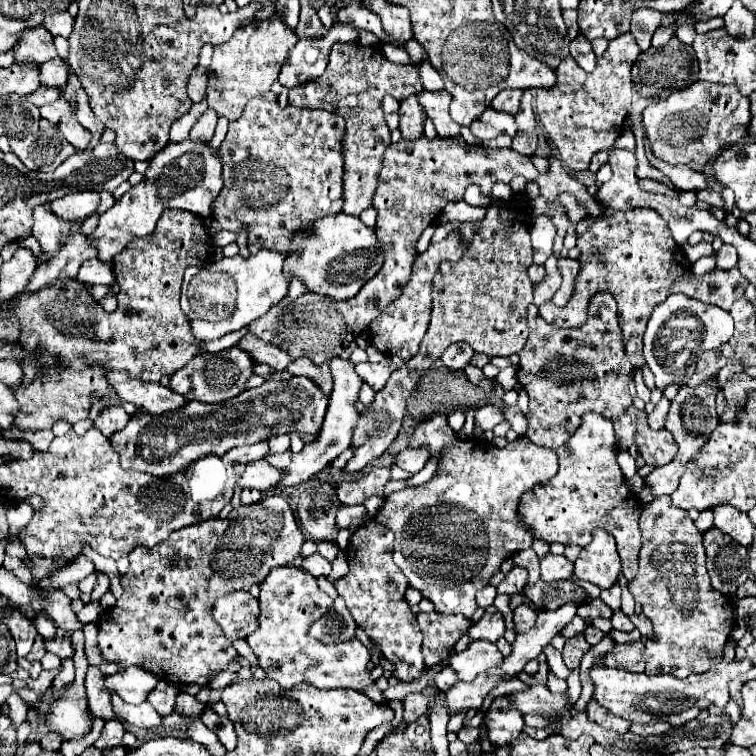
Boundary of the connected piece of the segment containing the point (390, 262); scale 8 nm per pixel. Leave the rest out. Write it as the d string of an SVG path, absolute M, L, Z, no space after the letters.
M425 135L415 139L415 141L401 139L397 143L391 143L385 149L383 169L379 173L379 185L377 185L375 197L373 197L373 207L379 213L377 215L377 237L381 239L381 247L383 247L383 253L385 253L385 265L371 281L367 281L363 285L359 295L355 295L353 299L335 301L335 299L327 297L327 305L323 305L323 309L315 309L315 313L311 313L311 321L315 321L315 325L319 325L319 321L331 321L331 337L327 337L327 341L323 341L323 349L331 349L331 353L343 353L349 347L349 343L361 331L369 329L371 321L389 303L393 303L401 295L401 289L405 287L405 283L411 277L411 265L415 261L415 241L425 231L425 227L429 227L441 215L443 207L449 201L461 201L463 195L465 195L465 189L469 185L479 185L481 193L485 197L489 197L491 187L495 183L511 183L511 179L517 177L517 175L523 175L525 179L537 179L539 171L531 165L529 157L523 157L513 149L483 149L483 147L475 147L475 145L465 143L461 137L427 139Z

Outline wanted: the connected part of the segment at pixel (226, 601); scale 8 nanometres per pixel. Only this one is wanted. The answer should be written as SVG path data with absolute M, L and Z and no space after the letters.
M235 591L227 597L219 597L213 607L213 617L223 629L225 637L231 641L245 639L257 629L259 621L259 601L247 591Z

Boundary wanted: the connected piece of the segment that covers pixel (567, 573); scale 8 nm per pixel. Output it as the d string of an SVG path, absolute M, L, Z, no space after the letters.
M547 553L541 559L541 579L543 581L559 581L569 579L573 575L573 563L561 555Z

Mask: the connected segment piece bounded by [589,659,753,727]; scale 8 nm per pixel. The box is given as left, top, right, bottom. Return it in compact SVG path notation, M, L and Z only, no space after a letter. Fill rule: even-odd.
M749 659L743 661L721 661L719 665L711 667L707 673L701 675L689 675L685 679L677 679L675 675L655 675L649 677L645 673L633 673L623 669L609 669L603 665L593 665L589 669L589 677L593 681L593 699L603 705L609 713L615 713L617 717L627 717L633 723L649 725L649 723L669 723L669 725L683 725L685 721L697 718L697 715L711 705L725 707L731 699L729 695L729 681L733 677L739 677L753 669L753 663Z

